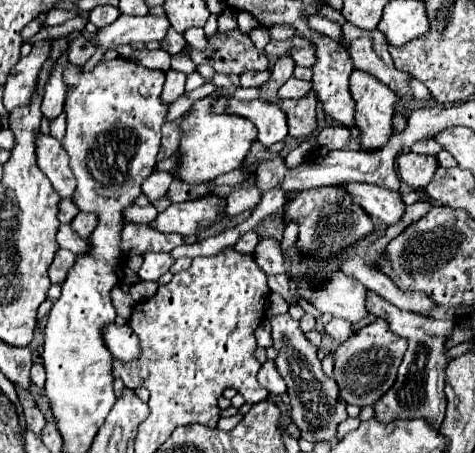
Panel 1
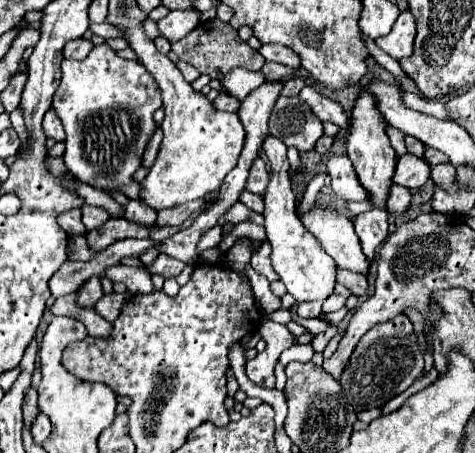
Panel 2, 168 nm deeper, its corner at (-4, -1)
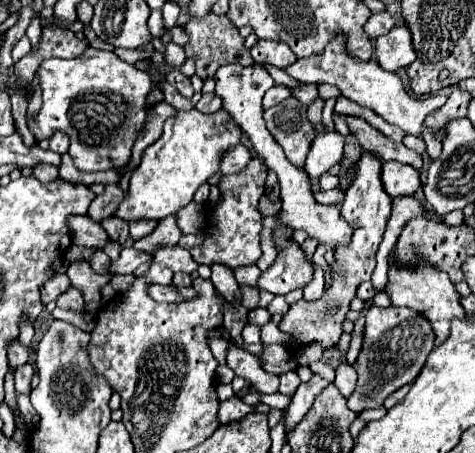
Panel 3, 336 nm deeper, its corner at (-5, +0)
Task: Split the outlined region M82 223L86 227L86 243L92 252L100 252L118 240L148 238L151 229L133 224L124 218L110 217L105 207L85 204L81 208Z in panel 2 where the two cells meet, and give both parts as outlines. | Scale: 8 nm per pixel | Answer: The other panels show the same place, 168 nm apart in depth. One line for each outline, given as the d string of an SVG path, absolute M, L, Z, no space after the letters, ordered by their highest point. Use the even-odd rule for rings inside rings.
M89 204L82 206L81 213L82 223L84 223L87 232L98 229L99 226L104 225L106 222L108 222L109 218L111 218L105 207L91 206Z
M111 217L98 229L87 232L86 243L92 252L100 252L118 240L145 239L148 238L151 229L140 224L133 224L124 218Z

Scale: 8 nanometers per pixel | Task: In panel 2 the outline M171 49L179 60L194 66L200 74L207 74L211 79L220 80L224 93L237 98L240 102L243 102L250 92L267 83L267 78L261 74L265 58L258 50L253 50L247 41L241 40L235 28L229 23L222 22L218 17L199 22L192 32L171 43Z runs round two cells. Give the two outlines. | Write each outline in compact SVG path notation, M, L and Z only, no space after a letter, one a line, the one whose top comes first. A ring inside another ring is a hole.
M218 17L199 22L192 32L171 43L171 49L179 60L188 62L200 74L207 74L211 79L221 80L227 72L236 67L261 71L265 63L265 58L258 53L258 50L253 50L247 41L241 40L235 28L232 28L229 23L222 22Z
M242 67L230 70L220 80L224 93L229 97L237 98L240 102L243 102L250 92L257 90L265 83L267 83L267 78L261 74L261 71L246 70Z

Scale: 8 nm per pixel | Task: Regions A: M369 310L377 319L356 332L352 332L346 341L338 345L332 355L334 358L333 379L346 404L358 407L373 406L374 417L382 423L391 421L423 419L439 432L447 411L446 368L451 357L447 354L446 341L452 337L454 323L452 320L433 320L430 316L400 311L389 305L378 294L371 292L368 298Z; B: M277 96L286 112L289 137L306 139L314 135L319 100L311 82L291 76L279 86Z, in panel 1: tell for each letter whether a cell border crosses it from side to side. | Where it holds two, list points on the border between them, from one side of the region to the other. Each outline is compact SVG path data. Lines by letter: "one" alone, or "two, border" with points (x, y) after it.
A: two, border (377, 318), (383, 319), (395, 334), (406, 340), (406, 349), (393, 383), (373, 405)
B: two, border (311, 87), (305, 95), (287, 98), (281, 102)

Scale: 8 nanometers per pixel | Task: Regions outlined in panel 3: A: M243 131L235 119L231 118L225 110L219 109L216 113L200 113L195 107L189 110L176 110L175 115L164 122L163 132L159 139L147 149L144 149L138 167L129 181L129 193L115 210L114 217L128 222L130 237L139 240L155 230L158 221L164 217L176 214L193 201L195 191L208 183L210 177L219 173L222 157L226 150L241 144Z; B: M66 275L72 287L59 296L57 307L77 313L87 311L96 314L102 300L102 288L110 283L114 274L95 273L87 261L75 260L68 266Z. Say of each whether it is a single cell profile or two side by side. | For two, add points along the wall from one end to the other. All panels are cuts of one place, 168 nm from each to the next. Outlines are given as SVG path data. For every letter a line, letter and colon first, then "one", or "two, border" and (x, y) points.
A: two, border (128, 222), (133, 219), (153, 219), (157, 222)
B: two, border (72, 286), (81, 293), (86, 310)

